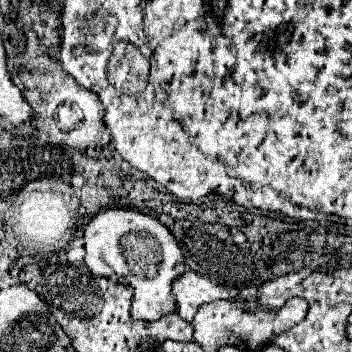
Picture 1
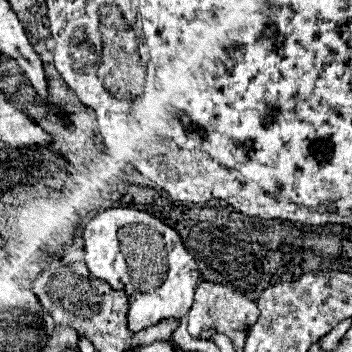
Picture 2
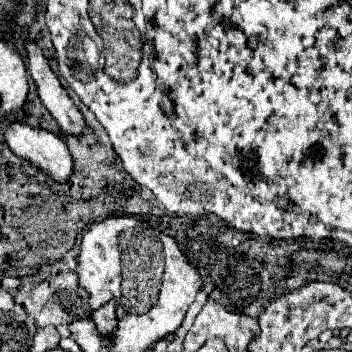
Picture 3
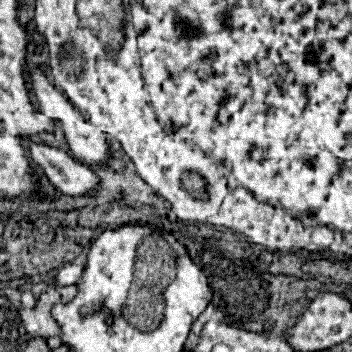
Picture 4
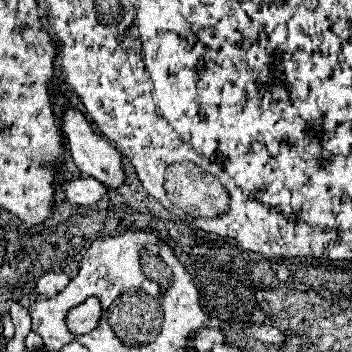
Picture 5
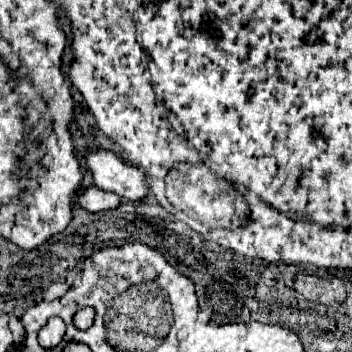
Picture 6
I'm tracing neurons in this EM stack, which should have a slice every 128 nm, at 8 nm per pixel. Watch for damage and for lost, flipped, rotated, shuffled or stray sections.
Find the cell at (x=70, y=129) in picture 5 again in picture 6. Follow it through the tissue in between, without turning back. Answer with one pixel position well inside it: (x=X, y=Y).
(x=111, y=175)

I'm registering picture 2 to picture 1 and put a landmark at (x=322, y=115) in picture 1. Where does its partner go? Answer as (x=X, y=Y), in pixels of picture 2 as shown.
(x=325, y=111)

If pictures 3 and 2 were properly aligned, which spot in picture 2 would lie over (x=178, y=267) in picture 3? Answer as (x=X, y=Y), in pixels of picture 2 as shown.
(x=181, y=263)

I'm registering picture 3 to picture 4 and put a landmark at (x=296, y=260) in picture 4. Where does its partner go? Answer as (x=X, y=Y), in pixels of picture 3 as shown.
(x=287, y=259)

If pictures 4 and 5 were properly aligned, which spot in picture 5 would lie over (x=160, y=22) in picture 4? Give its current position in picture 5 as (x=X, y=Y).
(x=169, y=23)

